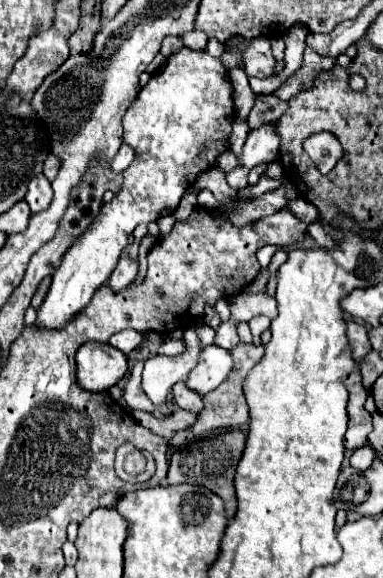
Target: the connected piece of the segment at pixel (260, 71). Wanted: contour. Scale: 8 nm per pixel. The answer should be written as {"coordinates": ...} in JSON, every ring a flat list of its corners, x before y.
{"coordinates":[[266,37,260,39,252,39,250,47,244,49,244,61,242,67,246,71,248,77,272,77,274,75,274,67,276,67,276,59,272,55,270,49,270,41]]}

